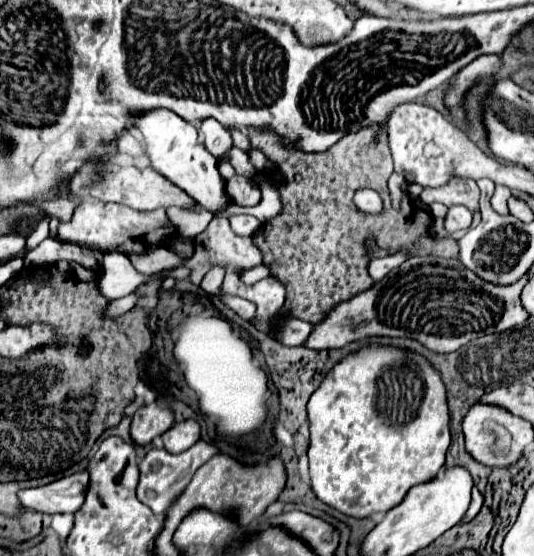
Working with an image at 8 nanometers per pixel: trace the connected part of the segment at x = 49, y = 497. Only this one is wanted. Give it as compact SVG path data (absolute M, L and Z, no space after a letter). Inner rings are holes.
M76 472L44 488L20 490L18 498L22 506L28 510L46 512L46 514L56 514L56 512L74 514L84 504L86 488L88 488L88 472Z

